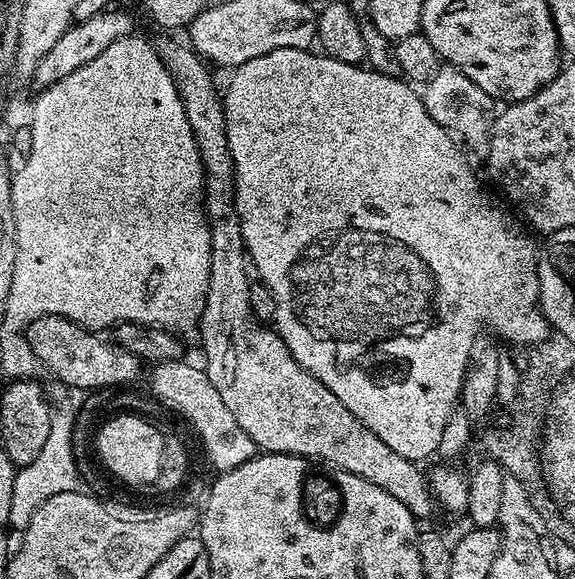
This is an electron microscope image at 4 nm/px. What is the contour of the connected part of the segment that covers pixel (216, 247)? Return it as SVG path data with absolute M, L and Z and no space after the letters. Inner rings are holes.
M160 33L154 39L156 52L160 60L170 73L174 85L178 89L178 97L182 101L182 109L186 109L186 119L190 121L190 129L194 133L194 141L198 145L200 160L204 166L204 213L208 217L210 229L210 281L206 293L206 305L200 318L198 340L204 346L204 360L202 366L208 372L214 389L222 396L226 409L234 413L234 421L250 433L261 452L273 455L300 455L303 459L319 461L329 467L337 467L346 473L354 473L354 477L362 477L370 481L370 485L378 485L378 489L386 489L390 497L398 497L406 509L416 516L417 520L424 521L437 510L436 500L428 488L428 476L419 471L413 460L402 457L402 453L394 453L382 437L370 433L326 385L318 377L314 377L305 367L298 365L290 349L282 341L279 330L273 329L265 320L256 316L252 307L254 288L248 280L250 275L250 260L244 246L244 230L240 214L236 208L236 170L232 164L230 145L226 137L226 117L224 116L224 100L221 92L216 91L216 83L208 72L209 64L192 49L187 42L179 43L168 33Z

